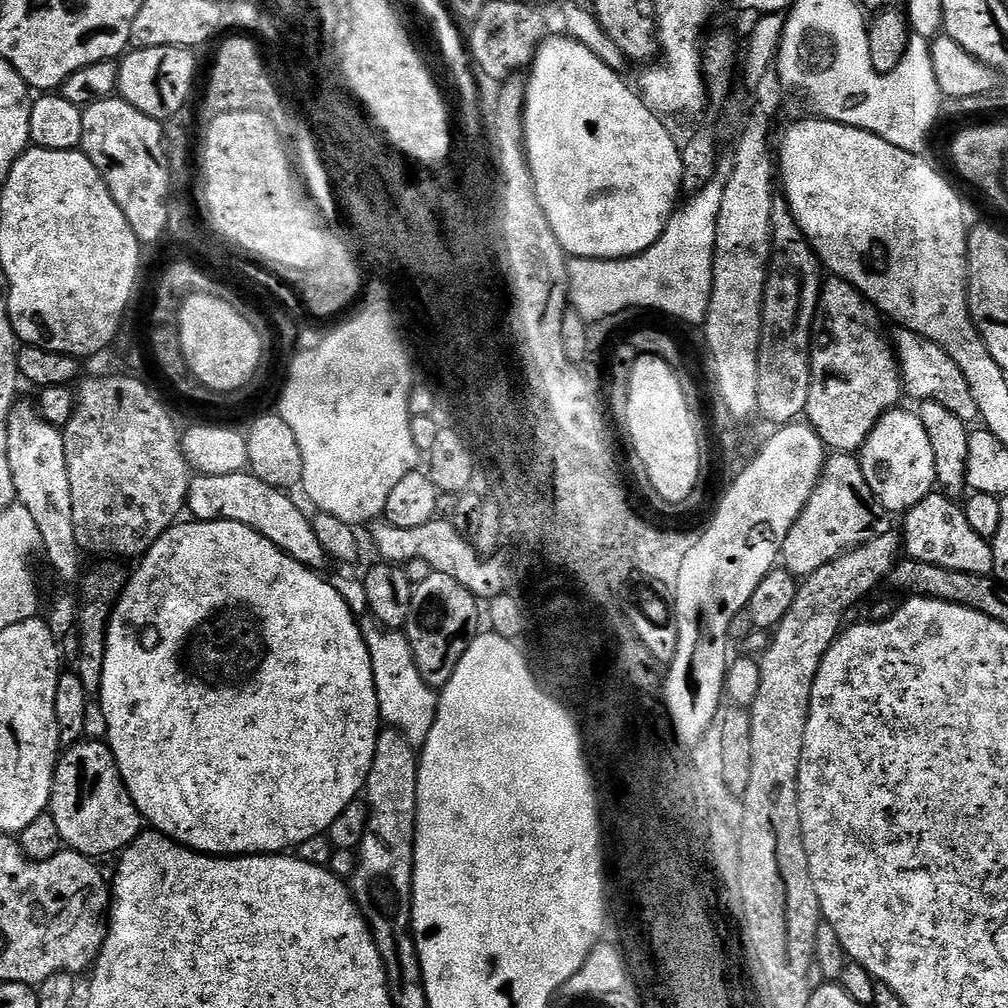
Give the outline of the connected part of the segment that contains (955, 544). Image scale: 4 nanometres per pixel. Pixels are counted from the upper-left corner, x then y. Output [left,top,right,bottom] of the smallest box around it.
[902,490,992,576]

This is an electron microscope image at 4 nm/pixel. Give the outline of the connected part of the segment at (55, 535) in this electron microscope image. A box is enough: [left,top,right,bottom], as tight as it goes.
[7,401,82,585]

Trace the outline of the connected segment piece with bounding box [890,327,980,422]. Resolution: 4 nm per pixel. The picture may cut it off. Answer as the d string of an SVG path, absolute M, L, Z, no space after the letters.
M897 327L895 331L896 333L890 336L890 344L898 357L903 391L907 395L909 392L916 402L936 399L966 422L979 421L978 402L975 401L970 382L966 380L966 374L958 366L958 362L954 362L954 358L950 358L950 354L946 354L942 346L922 338L922 334L914 334L914 330Z

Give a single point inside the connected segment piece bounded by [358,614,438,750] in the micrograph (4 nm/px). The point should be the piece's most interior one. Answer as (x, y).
(407, 704)

